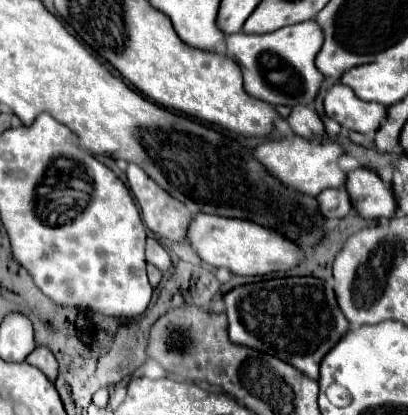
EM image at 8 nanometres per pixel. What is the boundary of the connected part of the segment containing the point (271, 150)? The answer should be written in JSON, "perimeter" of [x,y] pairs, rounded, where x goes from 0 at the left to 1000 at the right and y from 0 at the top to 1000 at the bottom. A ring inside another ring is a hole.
{"perimeter":[[[708,330],[684,340],[650,340],[625,359],[625,378],[703,451],[718,451],[738,465],[777,475],[782,460],[801,451],[841,451],[846,446],[846,412],[831,402],[831,378],[841,373],[841,349],[811,340],[811,335],[772,335],[752,340],[743,330]]]}

